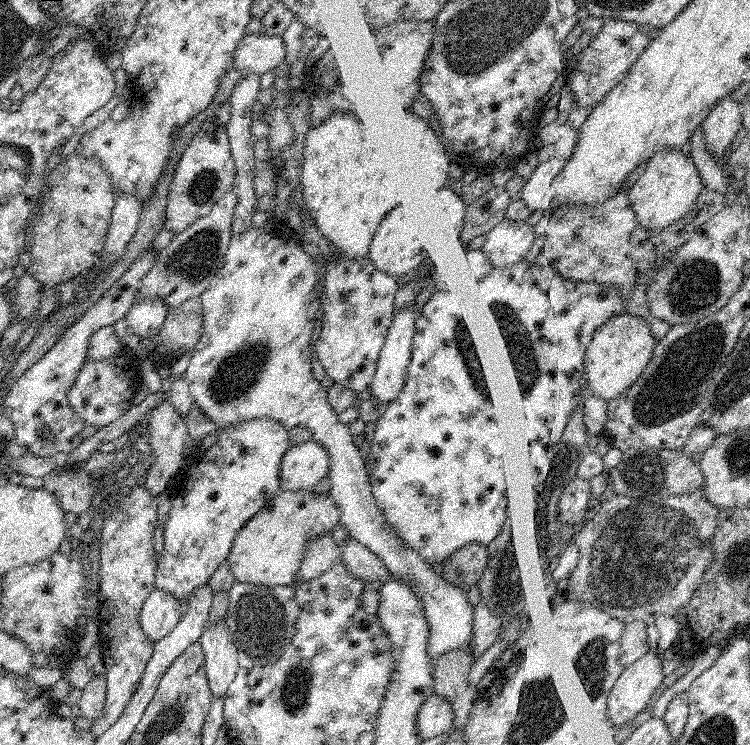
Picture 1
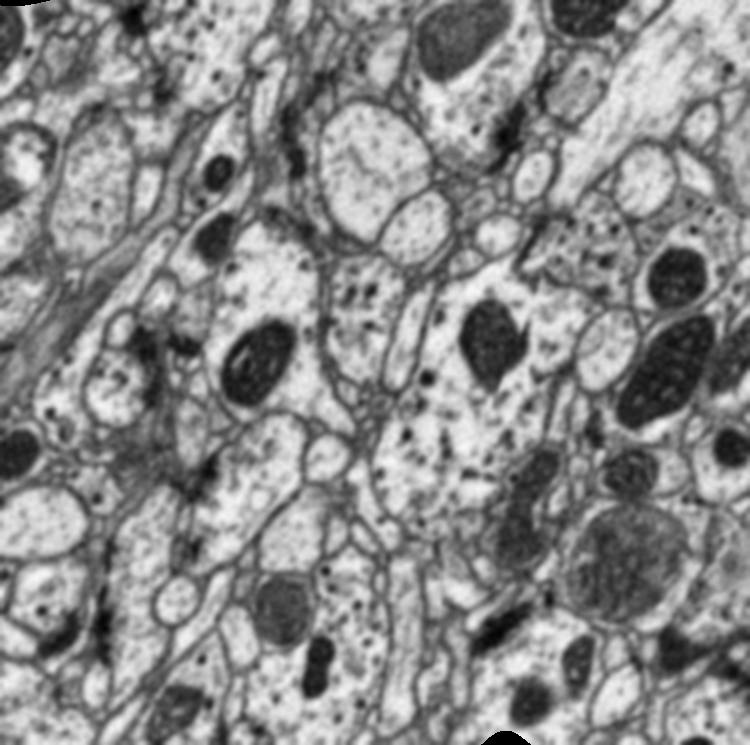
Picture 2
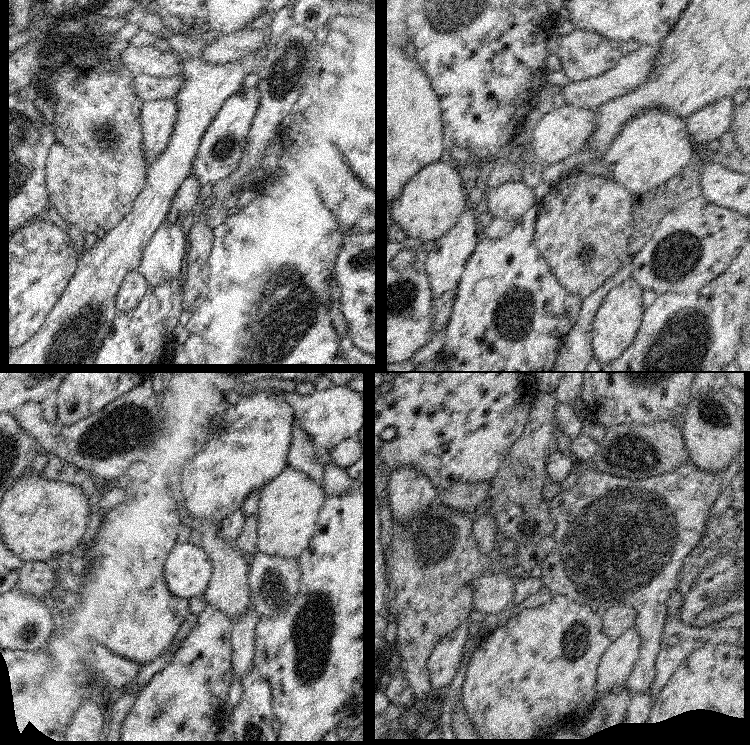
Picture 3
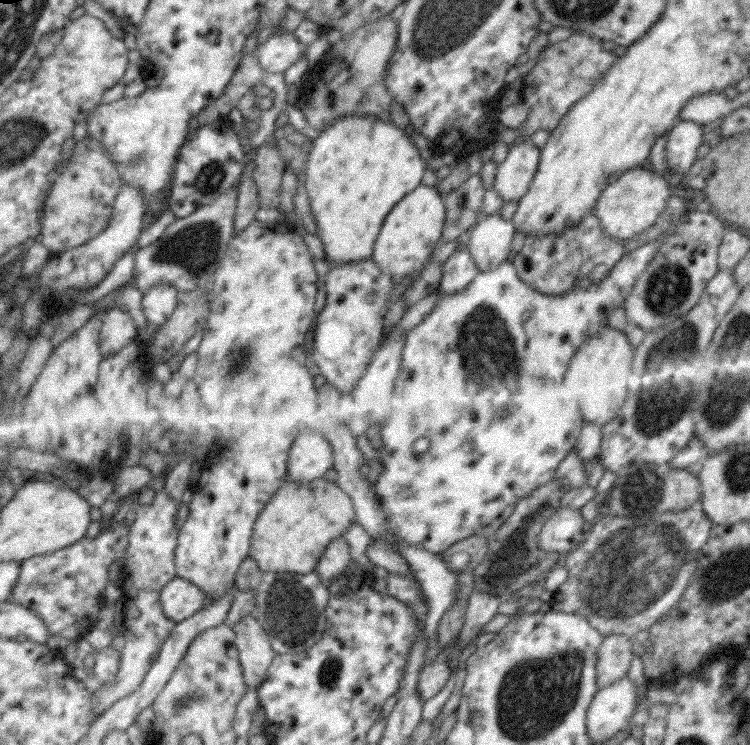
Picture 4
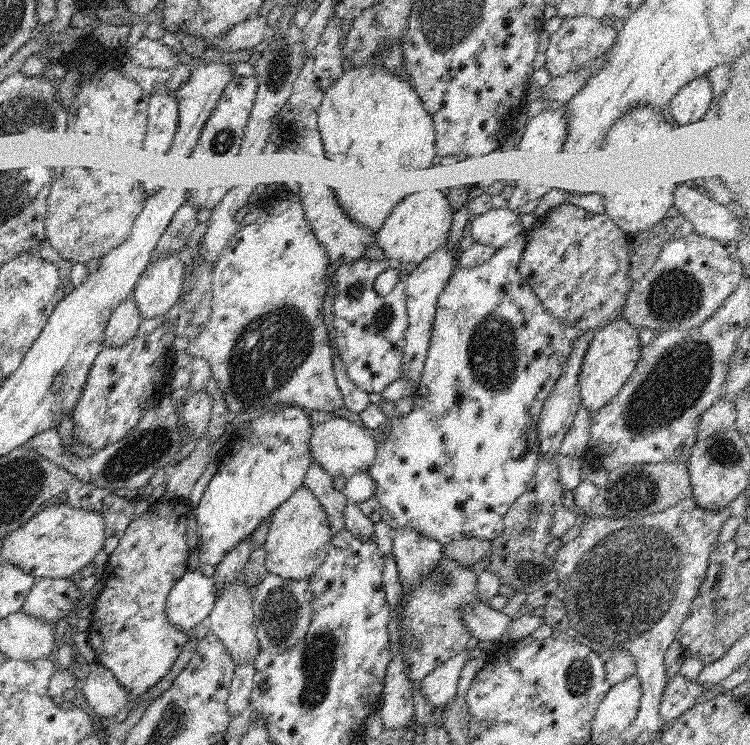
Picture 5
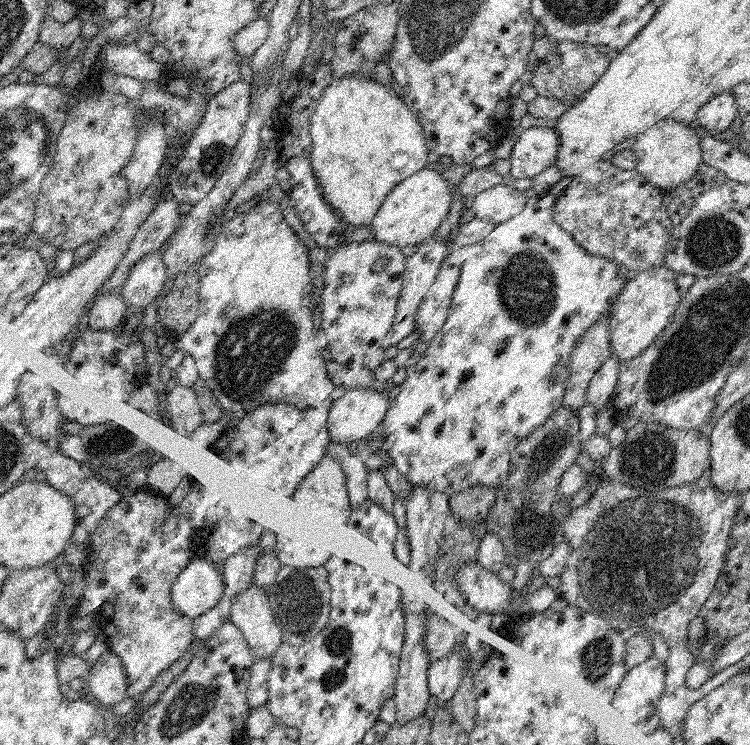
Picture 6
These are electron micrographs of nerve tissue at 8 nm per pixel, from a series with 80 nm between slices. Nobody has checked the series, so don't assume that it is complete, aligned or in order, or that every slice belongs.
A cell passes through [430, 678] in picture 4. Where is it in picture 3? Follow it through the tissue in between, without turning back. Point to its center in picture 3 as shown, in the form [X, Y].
[444, 662]

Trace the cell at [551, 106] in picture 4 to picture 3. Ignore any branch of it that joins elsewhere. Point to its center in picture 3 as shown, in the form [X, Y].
[586, 54]

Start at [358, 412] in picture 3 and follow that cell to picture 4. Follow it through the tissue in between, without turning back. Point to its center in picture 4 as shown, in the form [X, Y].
[311, 459]

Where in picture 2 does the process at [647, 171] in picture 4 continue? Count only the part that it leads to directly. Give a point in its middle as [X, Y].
[647, 178]

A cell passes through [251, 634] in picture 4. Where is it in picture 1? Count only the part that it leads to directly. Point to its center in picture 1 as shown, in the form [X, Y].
[222, 661]

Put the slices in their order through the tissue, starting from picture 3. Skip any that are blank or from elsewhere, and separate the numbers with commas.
3, 5, 6, 2, 1, 4

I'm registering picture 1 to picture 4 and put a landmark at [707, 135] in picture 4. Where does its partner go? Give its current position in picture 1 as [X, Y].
[746, 119]

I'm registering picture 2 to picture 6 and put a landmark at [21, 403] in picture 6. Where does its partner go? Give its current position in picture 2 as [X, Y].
[43, 403]

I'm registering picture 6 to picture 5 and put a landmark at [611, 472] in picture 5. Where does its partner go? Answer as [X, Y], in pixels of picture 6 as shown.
[632, 428]

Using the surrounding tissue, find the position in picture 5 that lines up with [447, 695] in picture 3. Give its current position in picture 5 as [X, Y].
[448, 714]

